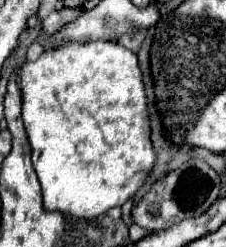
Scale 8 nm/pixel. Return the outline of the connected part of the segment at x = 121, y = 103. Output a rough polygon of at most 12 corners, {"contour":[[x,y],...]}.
{"contour":[[136,53],[24,63],[48,211],[94,219],[156,165]]}

